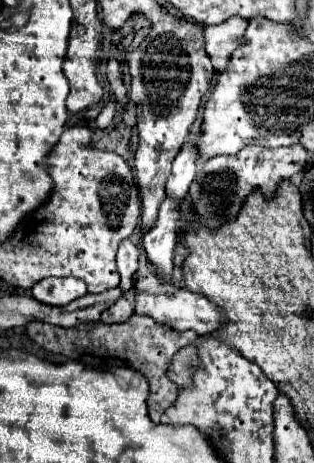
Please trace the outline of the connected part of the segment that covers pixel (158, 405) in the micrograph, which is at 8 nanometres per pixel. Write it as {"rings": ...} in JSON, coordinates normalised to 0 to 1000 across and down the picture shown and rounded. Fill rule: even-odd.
{"rings":[[[424,678],[411,691],[398,691],[385,700],[315,695],[322,717],[290,717],[303,704],[309,704],[309,695],[271,695],[271,700],[252,700],[239,708],[194,708],[194,704],[105,691],[86,700],[86,721],[105,739],[137,747],[143,756],[175,760],[175,765],[201,765],[226,778],[252,778],[264,786],[283,786],[290,795],[341,799],[341,795],[366,795],[366,790],[411,790],[411,795],[462,808],[462,816],[475,821],[481,842],[487,842],[481,855],[468,860],[475,898],[487,911],[506,911],[519,890],[557,868],[557,860],[570,851],[564,829],[545,825],[545,816],[532,812],[532,799],[545,790],[545,773],[557,769],[570,747],[583,752],[634,726],[615,713],[570,721],[545,704],[500,700],[487,687],[443,683],[443,678]],[[570,726],[576,726],[576,743],[570,743]]]}

